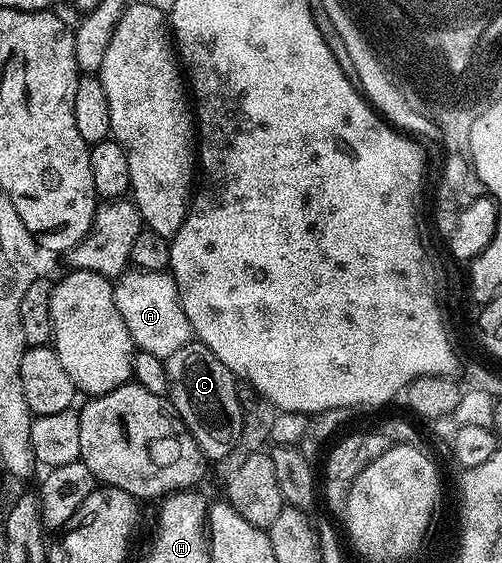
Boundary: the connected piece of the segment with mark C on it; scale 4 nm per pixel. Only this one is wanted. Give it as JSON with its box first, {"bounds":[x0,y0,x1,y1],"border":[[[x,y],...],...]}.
{"bounds":[164,341,242,460],"border":[[[191,341],[164,361],[168,373],[168,402],[207,460],[228,457],[240,441],[242,406],[238,396],[239,380],[203,343]]]}

